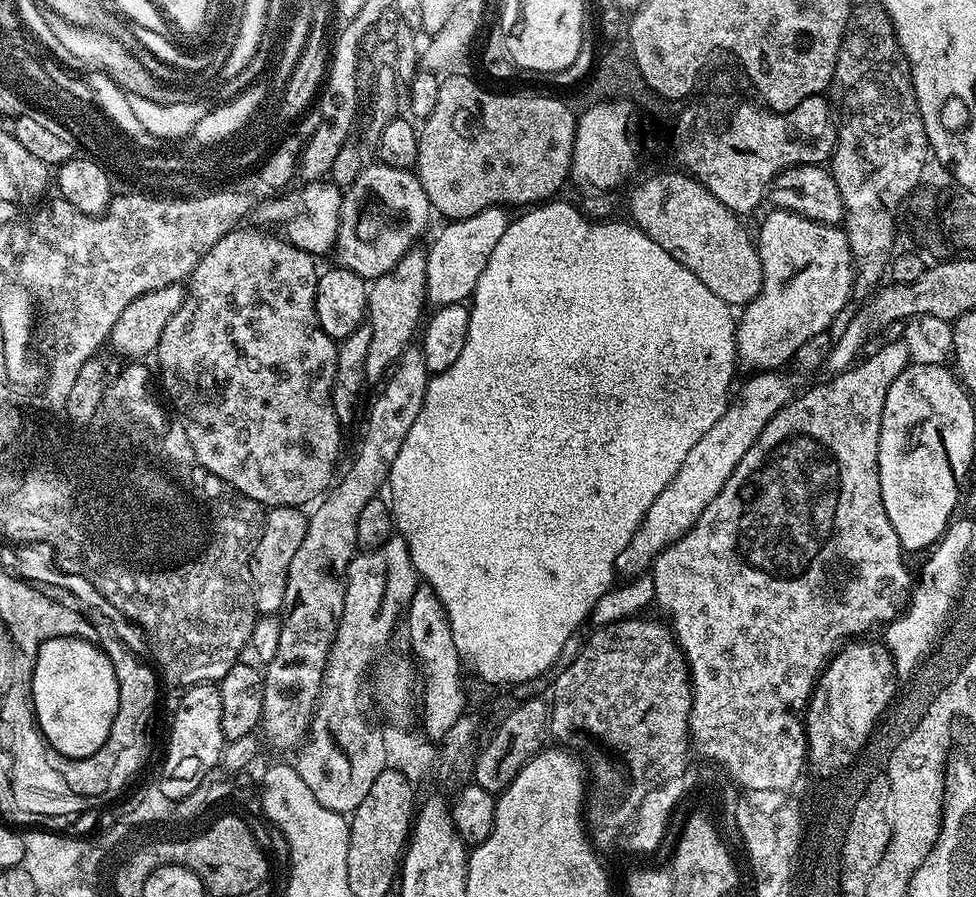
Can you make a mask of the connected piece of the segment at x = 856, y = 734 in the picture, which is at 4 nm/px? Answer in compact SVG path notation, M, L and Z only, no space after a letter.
M868 638L853 639L837 651L836 655L828 661L819 678L816 679L816 686L812 690L812 695L806 701L806 711L802 716L806 733L806 750L814 758L824 759L825 763L831 759L842 758L855 763L856 757L863 750L864 744L875 731L881 717L898 692L896 686L898 670L894 666L888 645L883 642L875 644L872 640L864 639Z

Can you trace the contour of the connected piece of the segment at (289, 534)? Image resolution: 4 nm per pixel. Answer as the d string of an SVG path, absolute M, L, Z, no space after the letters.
M299 507L268 508L256 549L252 551L250 562L250 578L252 579L252 593L254 606L260 616L270 616L279 613L285 607L286 578L290 561L302 546L302 538L306 538L308 516Z

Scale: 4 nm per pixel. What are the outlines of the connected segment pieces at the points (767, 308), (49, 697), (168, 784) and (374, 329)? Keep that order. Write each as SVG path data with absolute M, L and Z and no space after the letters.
M785 208L772 210L772 213L761 222L760 237L757 235L754 243L760 255L760 261L762 262L762 286L760 287L760 293L750 303L743 305L741 312L744 313L739 313L736 326L736 359L743 367L745 364L746 367L752 368L748 370L755 370L756 372L780 370L785 367L783 364L787 360L791 361L795 357L796 352L802 346L802 342L810 342L810 338L814 338L814 334L828 332L838 312L850 304L850 301L853 299L853 284L856 278L856 268L854 267L850 242L843 227L834 224L823 224L821 220L811 220L797 212L788 212Z
M63 636L62 638L50 638L46 642L42 642L34 653L36 661L32 664L32 676L30 672L30 684L32 680L32 708L36 711L36 720L40 723L40 732L48 739L47 747L53 752L60 752L64 756L69 756L72 760L81 760L90 754L94 754L106 742L106 738L110 734L110 726L114 722L114 714L118 714L118 678L114 674L114 666L110 662L110 658L95 643L89 642L84 638L73 638L71 636Z
M215 683L193 684L183 689L180 705L172 716L172 733L168 736L168 753L164 756L164 769L160 772L159 795L165 801L186 798L199 782L220 763L220 753L226 743L222 734L222 698Z
M423 247L412 248L386 274L371 281L368 289L368 315L366 323L370 326L370 346L366 350L365 381L380 382L387 377L391 367L410 346L412 334L421 325L423 308L426 308L426 258Z

